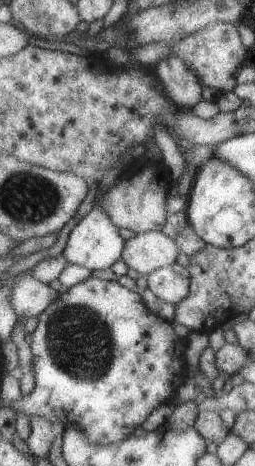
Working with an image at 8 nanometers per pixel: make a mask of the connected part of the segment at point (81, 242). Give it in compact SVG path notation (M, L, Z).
M101 206L91 207L89 213L71 229L65 246L61 252L69 263L87 268L87 270L103 270L120 258L124 240L119 236L119 229L111 224L111 219L103 212Z

